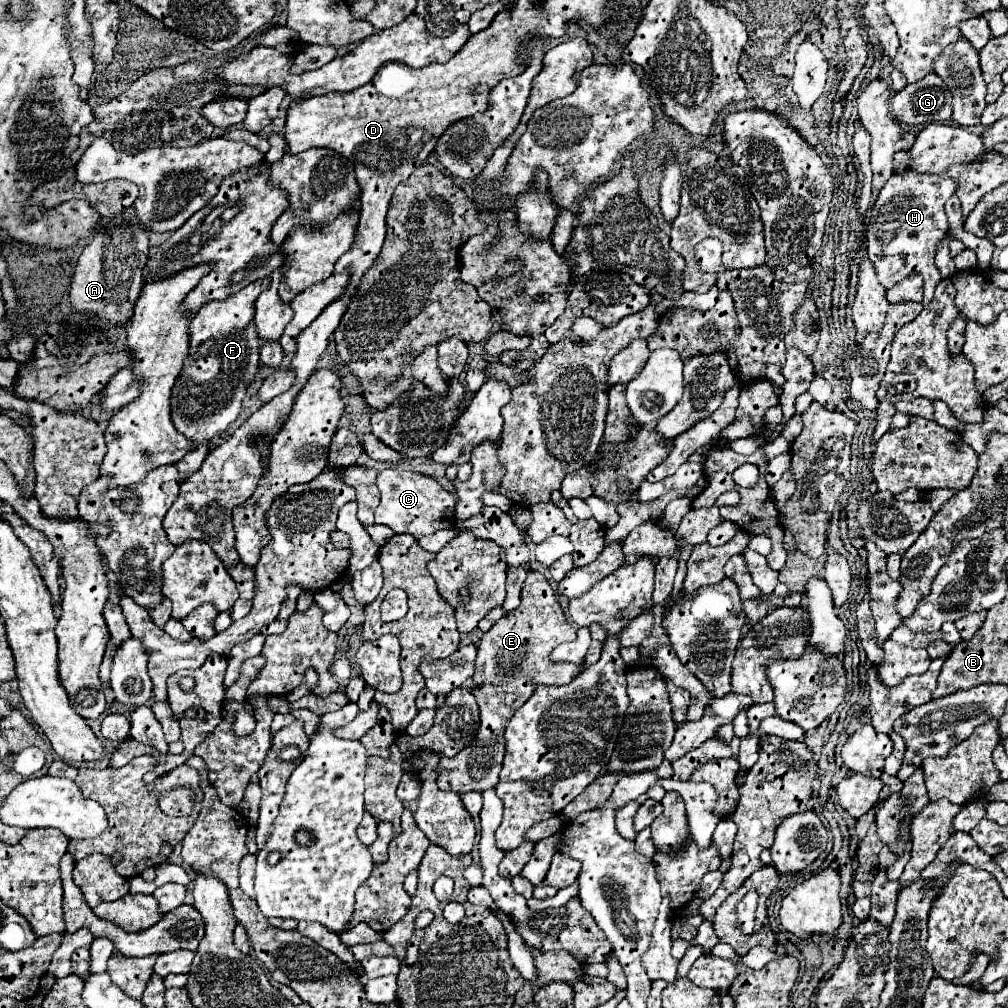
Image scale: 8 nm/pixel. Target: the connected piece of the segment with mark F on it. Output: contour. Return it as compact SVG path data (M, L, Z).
M257 279L255 283L223 301L211 301L203 305L189 323L189 357L185 359L181 375L177 377L171 391L171 419L175 429L191 439L195 447L175 463L179 481L189 477L203 465L209 453L211 439L223 433L241 411L241 401L259 369L261 341L253 323L253 303L267 287L269 279Z

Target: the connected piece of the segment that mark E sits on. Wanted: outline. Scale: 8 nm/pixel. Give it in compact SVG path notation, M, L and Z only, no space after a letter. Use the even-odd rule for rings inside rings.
M527 571L527 577L529 579L525 579L521 589L521 605L515 611L503 615L501 621L483 633L479 641L471 693L479 705L481 727L473 745L465 747L453 759L441 757L437 767L437 785L443 791L465 793L469 789L493 789L499 781L505 753L503 731L513 713L533 695L537 683L547 686L569 684L585 669L584 663L581 666L571 662L553 665L549 661L549 653L557 643L575 641L577 629L565 619L549 581L543 579L539 571Z

